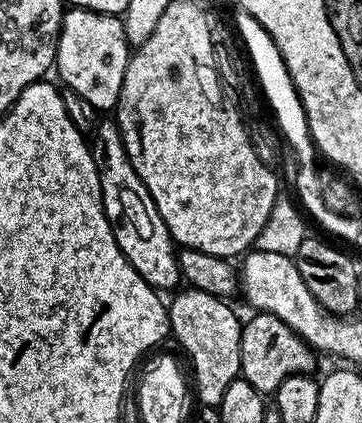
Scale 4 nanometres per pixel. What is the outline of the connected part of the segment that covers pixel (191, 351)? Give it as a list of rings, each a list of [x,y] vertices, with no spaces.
[[[185,287],[174,292],[172,297],[173,302],[170,300],[167,305],[169,328],[172,336],[177,336],[178,343],[185,348],[185,353],[193,364],[191,381],[193,385],[197,384],[196,400],[202,405],[217,407],[224,391],[239,377],[241,371],[242,318],[237,318],[237,313],[229,306],[228,300],[207,291]]]

